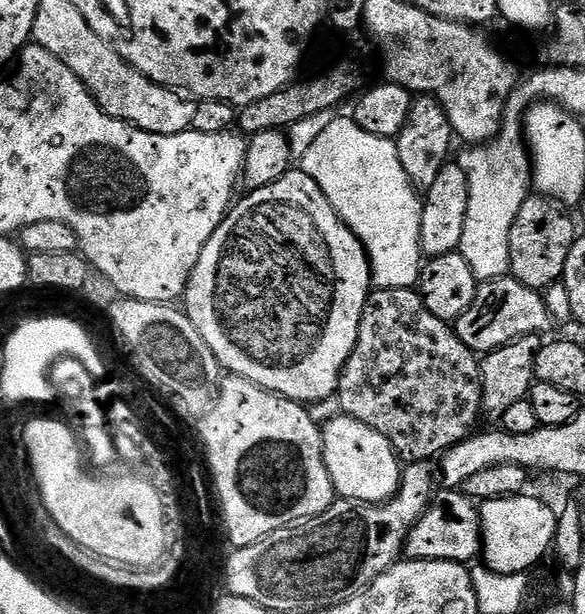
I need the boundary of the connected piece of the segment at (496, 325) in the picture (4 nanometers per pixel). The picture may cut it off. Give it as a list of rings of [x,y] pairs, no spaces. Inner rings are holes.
[[[511,276],[480,283],[471,308],[467,308],[467,312],[463,312],[463,316],[459,316],[455,323],[459,340],[463,340],[463,344],[467,344],[467,348],[471,348],[478,356],[503,348],[528,334],[545,336],[554,326],[544,297],[538,291],[519,284],[519,280]]]

